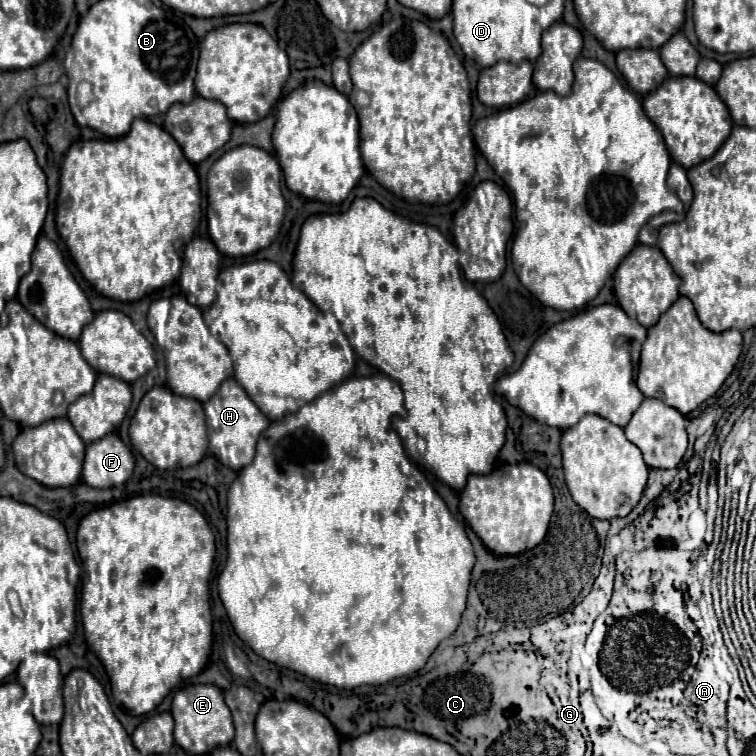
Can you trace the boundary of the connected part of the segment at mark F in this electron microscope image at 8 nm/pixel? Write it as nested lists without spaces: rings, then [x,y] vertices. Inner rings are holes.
[[[116,433],[104,435],[100,441],[86,445],[82,481],[90,487],[106,489],[122,485],[134,471],[132,451]]]

